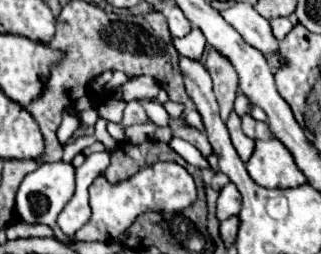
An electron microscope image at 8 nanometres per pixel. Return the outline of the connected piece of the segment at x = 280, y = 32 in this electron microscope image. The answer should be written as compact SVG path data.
M277 17L277 19L271 19L271 27L273 27L273 33L277 35L277 39L281 41L291 31L293 23L287 17Z

